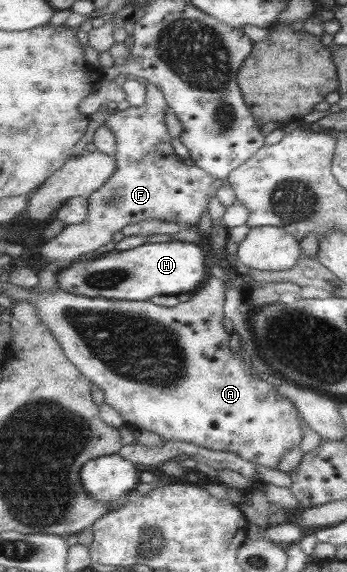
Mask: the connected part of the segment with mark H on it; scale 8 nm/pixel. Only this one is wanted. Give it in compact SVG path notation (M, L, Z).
M165 241L138 245L125 251L110 251L90 260L65 265L56 275L55 288L87 297L117 301L149 301L153 295L175 295L197 290L207 277L205 256L197 244Z

